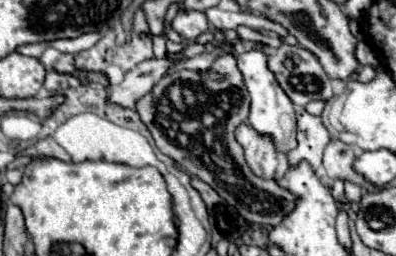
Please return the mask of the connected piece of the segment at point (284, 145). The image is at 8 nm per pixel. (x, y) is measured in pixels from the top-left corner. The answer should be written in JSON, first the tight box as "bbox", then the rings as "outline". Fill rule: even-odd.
{"bbox":[237,49,297,153],"outline":[[[251,49],[237,55],[237,67],[243,75],[243,83],[251,95],[251,109],[249,109],[249,123],[259,133],[269,133],[279,151],[287,153],[289,149],[297,147],[295,139],[295,109],[291,99],[285,95],[281,85],[277,83],[275,75],[267,67],[267,55],[261,49]]]}

